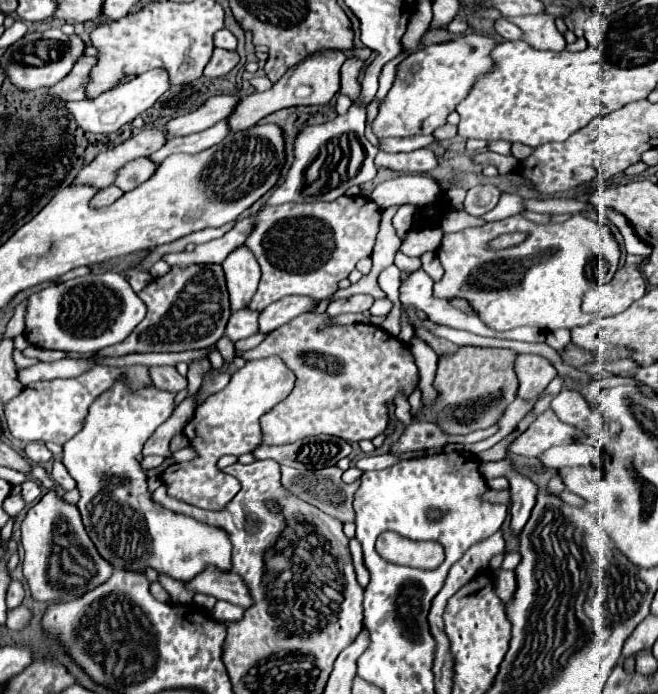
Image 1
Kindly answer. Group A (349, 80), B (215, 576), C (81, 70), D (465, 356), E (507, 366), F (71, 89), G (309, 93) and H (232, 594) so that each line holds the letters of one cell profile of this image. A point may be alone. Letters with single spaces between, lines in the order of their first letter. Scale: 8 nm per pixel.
A
B H
C F
D E
G

